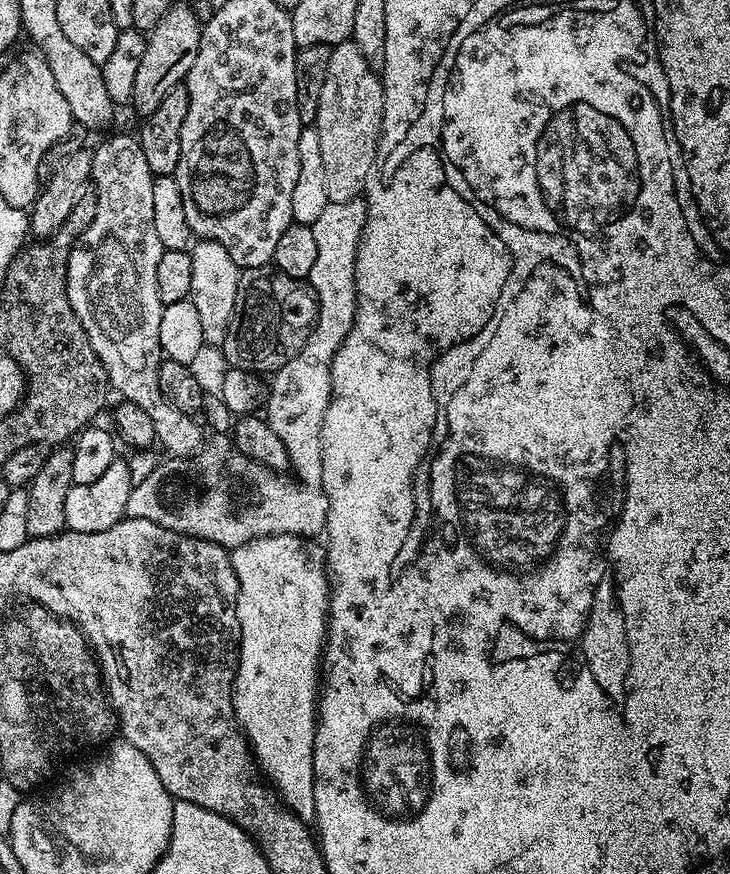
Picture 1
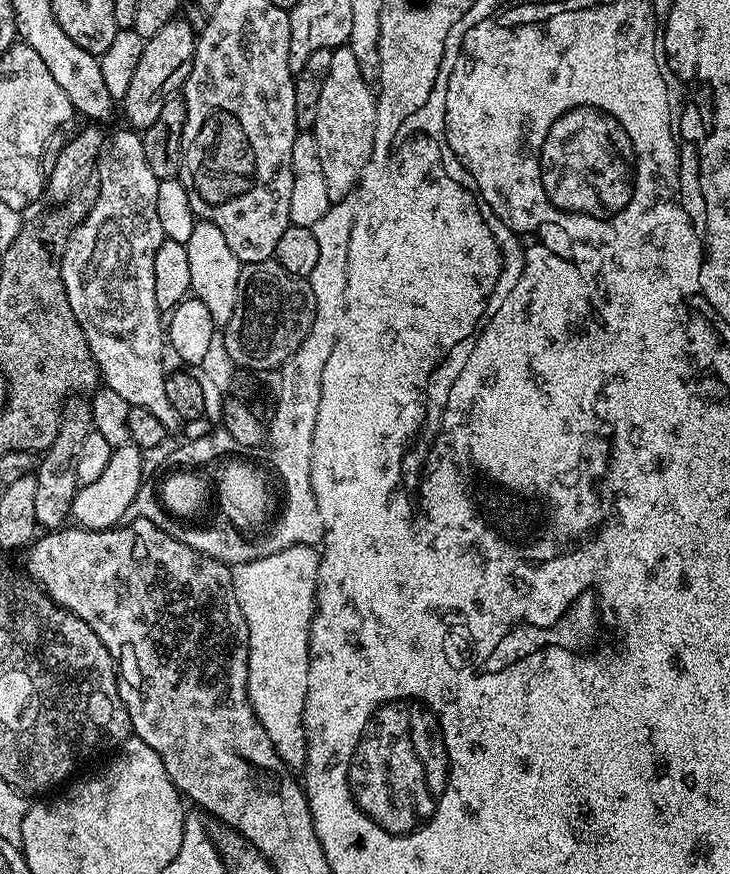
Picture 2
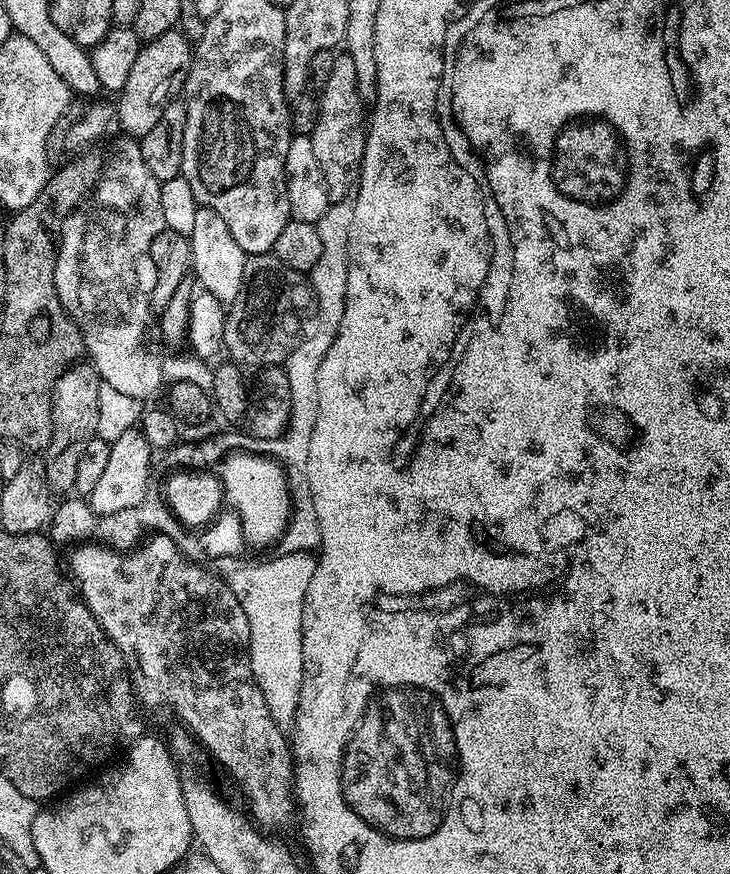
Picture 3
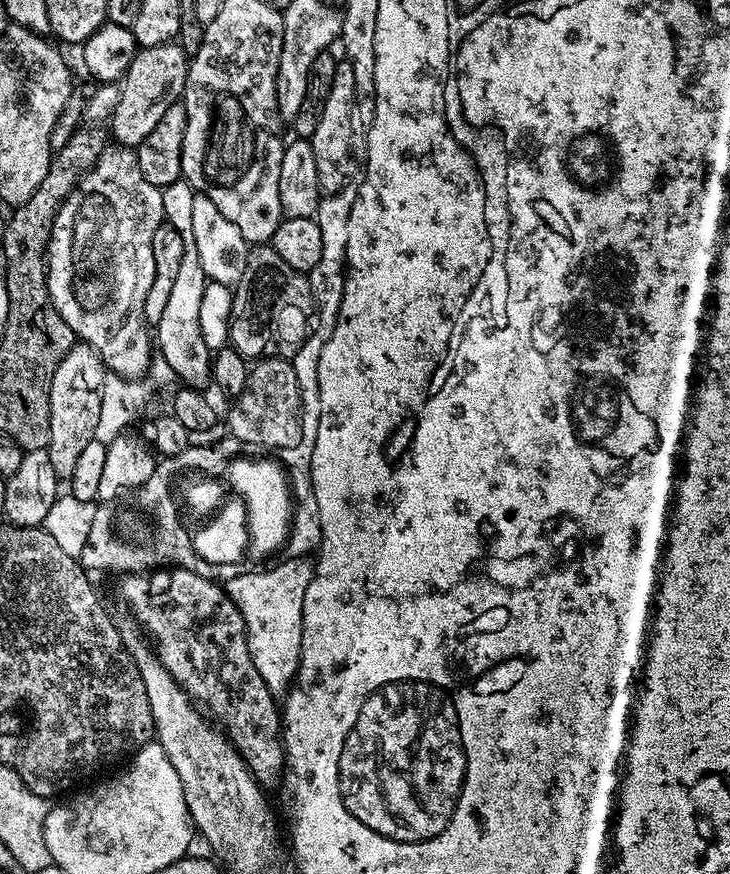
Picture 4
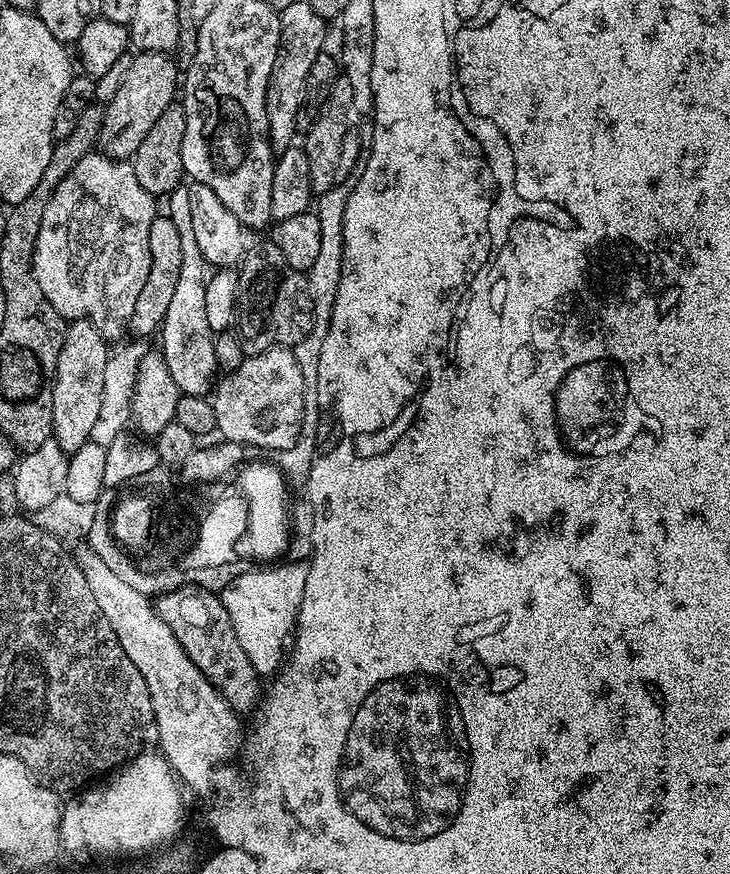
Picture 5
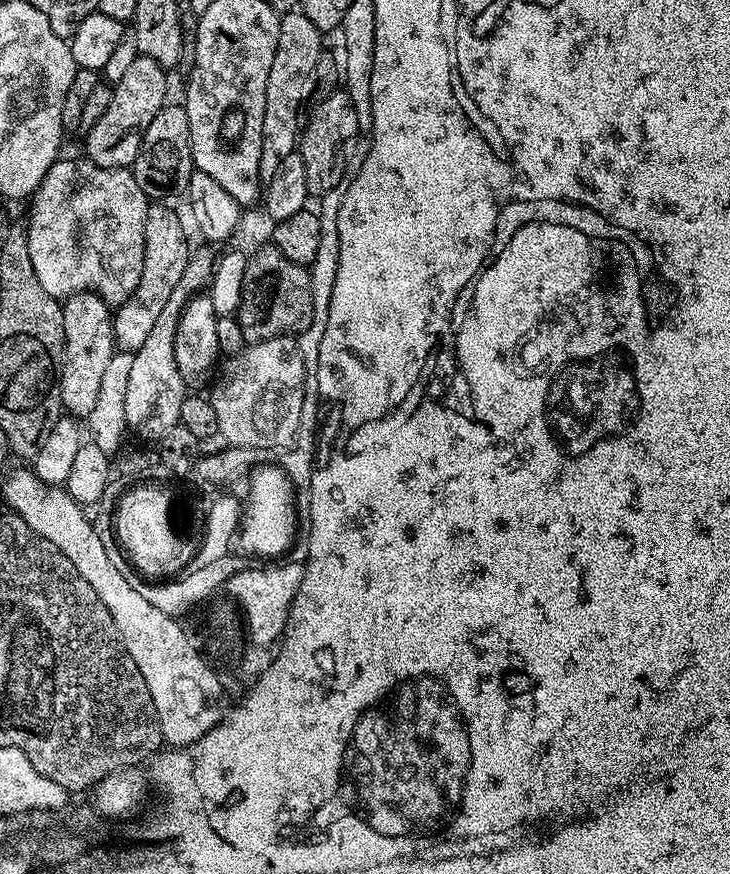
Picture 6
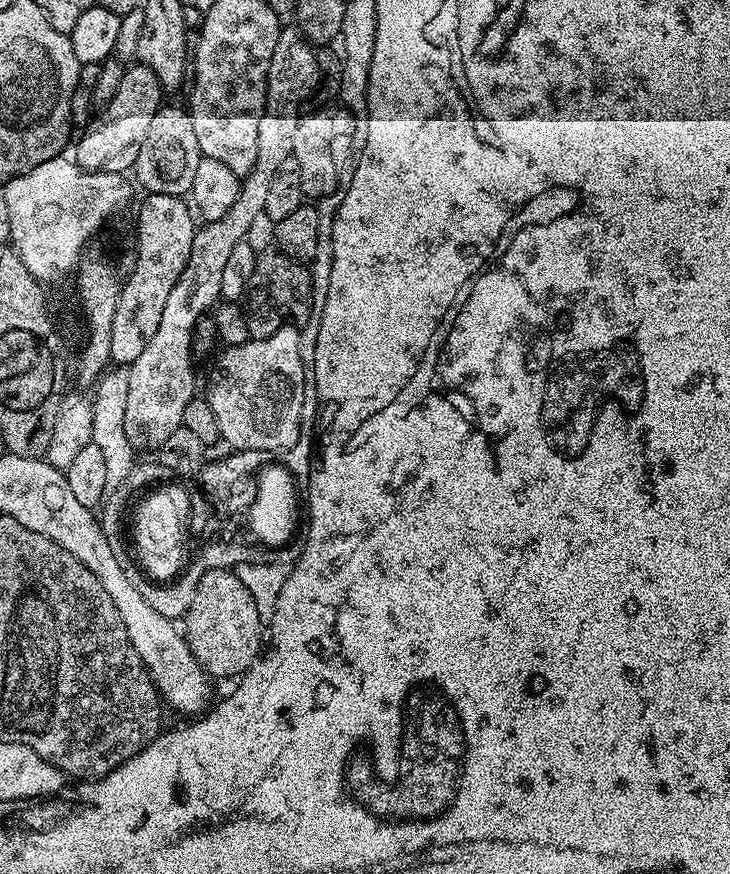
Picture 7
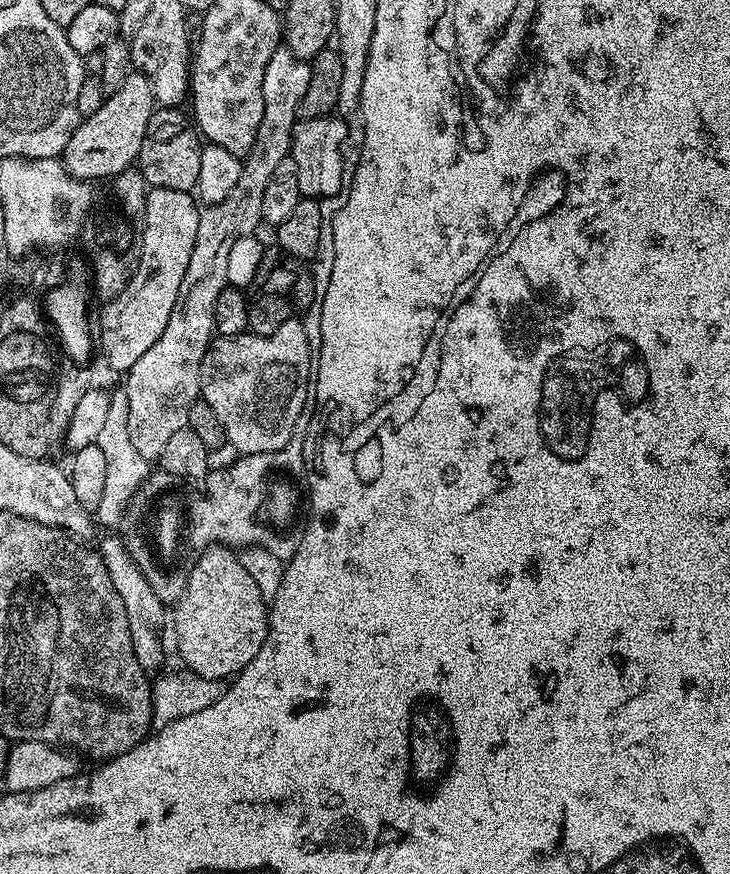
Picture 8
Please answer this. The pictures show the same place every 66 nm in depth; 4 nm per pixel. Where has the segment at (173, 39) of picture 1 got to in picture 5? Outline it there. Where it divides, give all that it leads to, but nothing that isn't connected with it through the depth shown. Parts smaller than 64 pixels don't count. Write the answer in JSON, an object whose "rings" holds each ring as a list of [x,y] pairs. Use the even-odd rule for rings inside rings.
{"rings":[[[137,51],[132,56],[130,70],[126,70],[126,78],[122,78],[118,94],[114,94],[114,98],[107,101],[104,108],[98,148],[105,156],[131,161],[138,146],[142,146],[142,138],[146,138],[146,134],[154,127],[154,122],[158,122],[162,110],[166,110],[177,99],[178,81],[182,72],[181,69],[180,72],[176,69],[172,58],[167,52]]]}

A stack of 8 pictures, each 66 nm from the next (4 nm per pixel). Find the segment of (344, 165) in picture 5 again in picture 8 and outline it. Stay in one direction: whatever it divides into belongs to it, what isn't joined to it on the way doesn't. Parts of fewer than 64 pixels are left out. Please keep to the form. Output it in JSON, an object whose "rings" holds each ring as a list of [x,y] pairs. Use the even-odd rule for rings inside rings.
{"rings":[[[319,116],[313,120],[301,119],[292,131],[292,151],[290,164],[293,164],[294,175],[298,178],[298,190],[304,198],[323,198],[326,196],[338,196],[346,188],[346,172],[344,176],[344,144],[348,140],[348,123],[339,116]]]}

